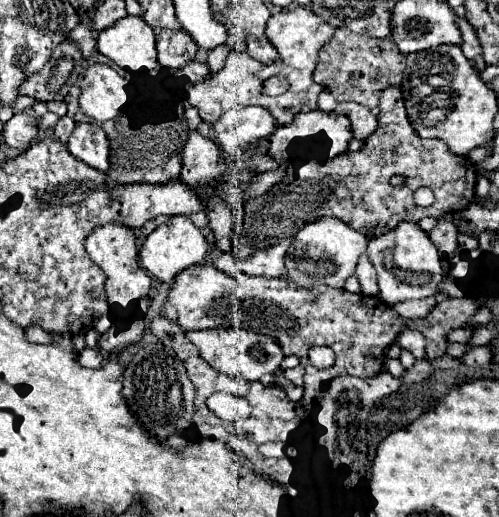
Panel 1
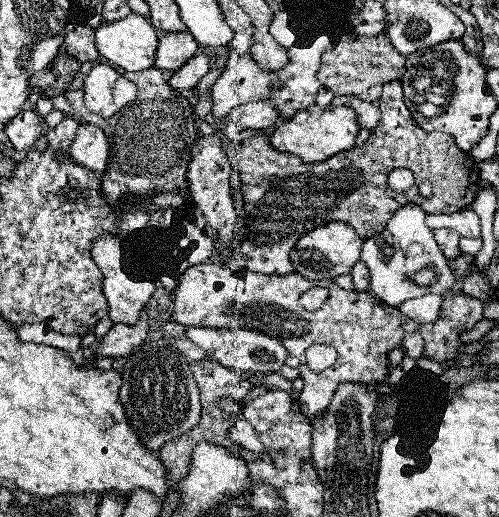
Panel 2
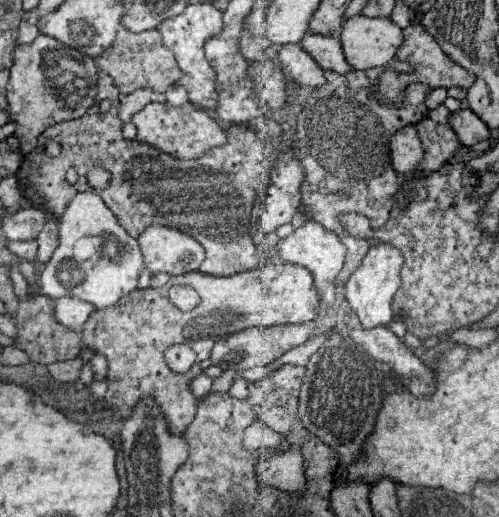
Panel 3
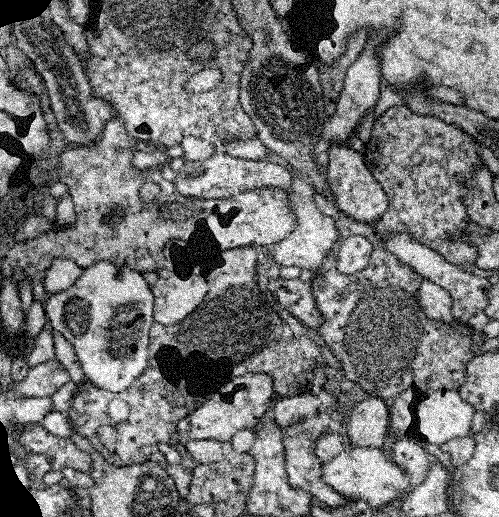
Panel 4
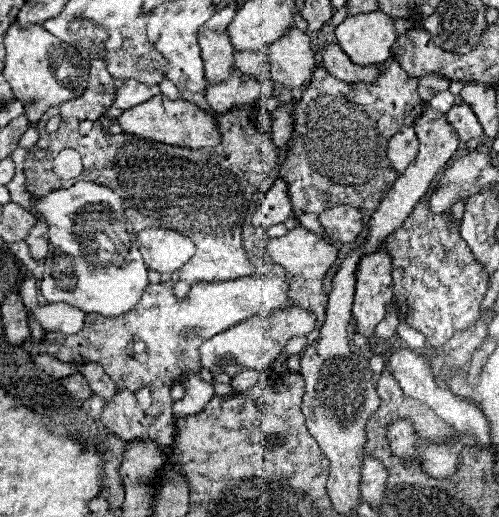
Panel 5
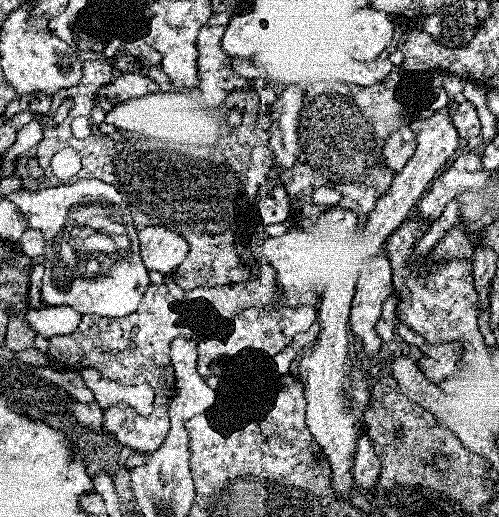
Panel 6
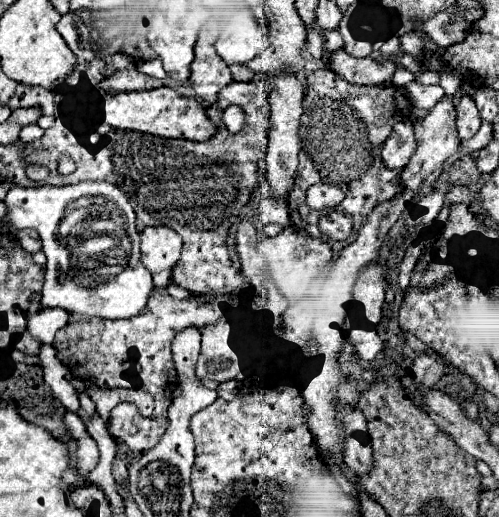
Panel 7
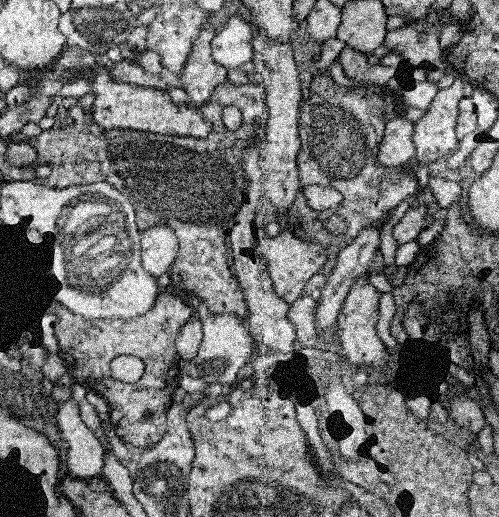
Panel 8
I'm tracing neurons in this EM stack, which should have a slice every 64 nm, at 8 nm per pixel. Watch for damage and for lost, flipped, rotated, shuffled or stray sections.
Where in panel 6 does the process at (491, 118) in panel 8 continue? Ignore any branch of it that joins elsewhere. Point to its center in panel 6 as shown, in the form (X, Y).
(498, 99)

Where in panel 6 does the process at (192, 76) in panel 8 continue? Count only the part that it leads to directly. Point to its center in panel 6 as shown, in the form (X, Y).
(217, 80)

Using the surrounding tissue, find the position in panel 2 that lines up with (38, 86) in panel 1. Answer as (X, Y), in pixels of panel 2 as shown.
(38, 86)

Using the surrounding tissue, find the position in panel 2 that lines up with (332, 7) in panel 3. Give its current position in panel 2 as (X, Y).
(166, 7)

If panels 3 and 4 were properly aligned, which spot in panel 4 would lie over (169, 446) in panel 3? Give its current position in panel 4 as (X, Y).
(105, 115)

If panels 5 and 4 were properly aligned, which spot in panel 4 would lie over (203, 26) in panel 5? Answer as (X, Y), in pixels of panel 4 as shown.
(295, 491)

